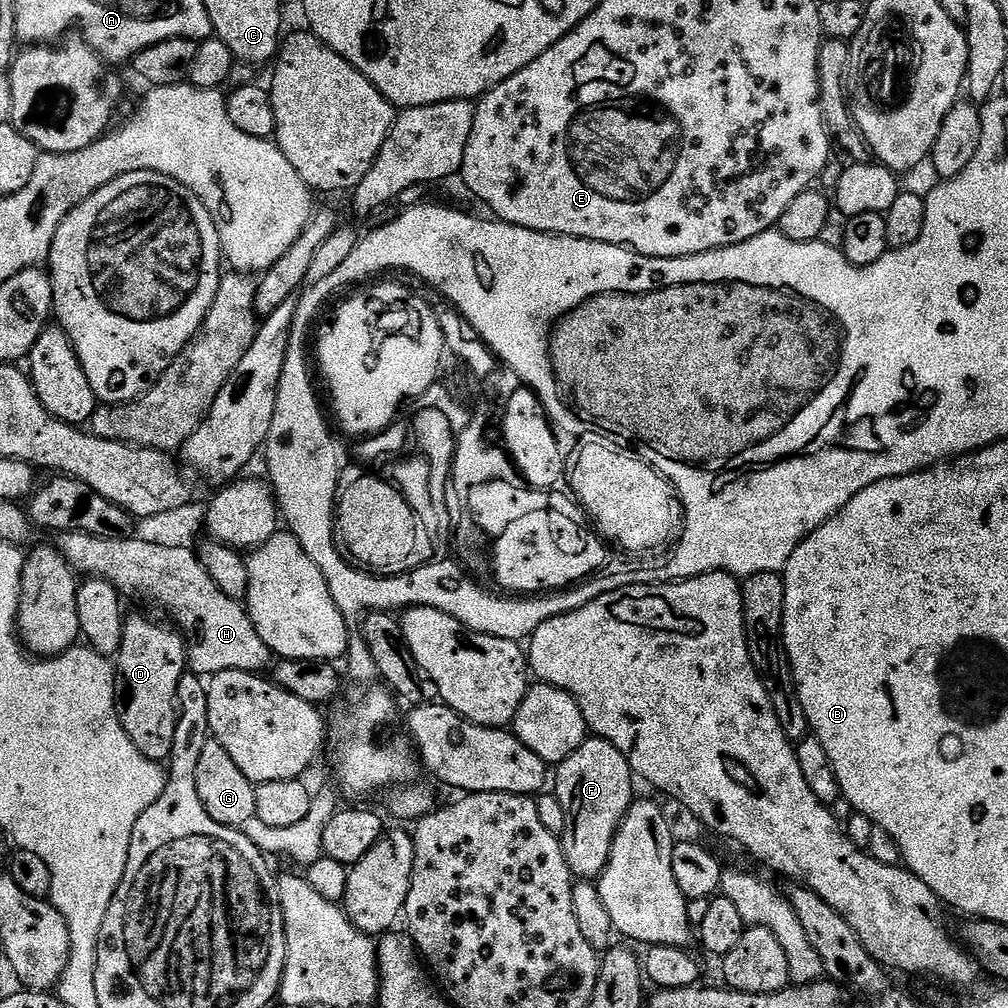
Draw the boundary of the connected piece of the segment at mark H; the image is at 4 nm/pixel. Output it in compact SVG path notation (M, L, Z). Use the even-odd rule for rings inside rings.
M62 532L55 537L55 547L66 558L73 572L84 578L95 578L110 582L119 590L121 597L137 596L149 600L160 608L165 608L172 617L171 623L186 637L188 668L201 678L211 678L226 670L263 673L273 663L274 653L258 638L258 630L248 617L248 609L243 603L227 597L218 588L214 579L207 573L206 566L200 561L193 549L174 549L173 547L151 545L137 538L125 538L120 534L110 536L91 536L85 532Z

